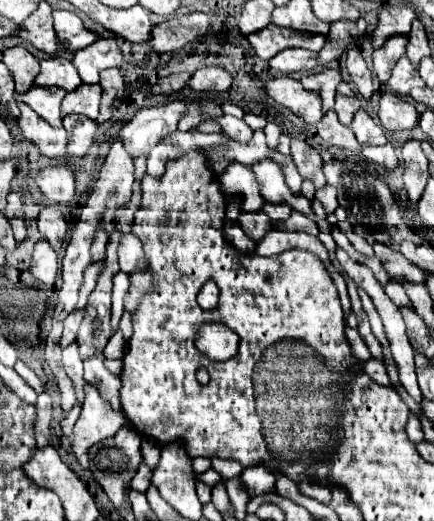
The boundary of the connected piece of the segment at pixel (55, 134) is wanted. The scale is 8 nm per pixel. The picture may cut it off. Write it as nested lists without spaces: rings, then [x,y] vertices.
[[[18,103],[20,107],[20,117],[18,117],[18,125],[22,129],[22,135],[30,141],[34,141],[42,155],[46,157],[62,157],[66,155],[66,147],[68,147],[68,135],[64,129],[54,129],[48,123],[44,123],[44,119],[32,111],[28,105]]]

